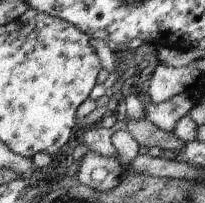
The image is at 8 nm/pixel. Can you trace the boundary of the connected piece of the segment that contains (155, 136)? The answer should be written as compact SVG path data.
M146 118L129 119L126 130L138 142L139 146L145 148L162 148L169 154L178 151L185 143L177 138L171 131L164 131L156 124Z

